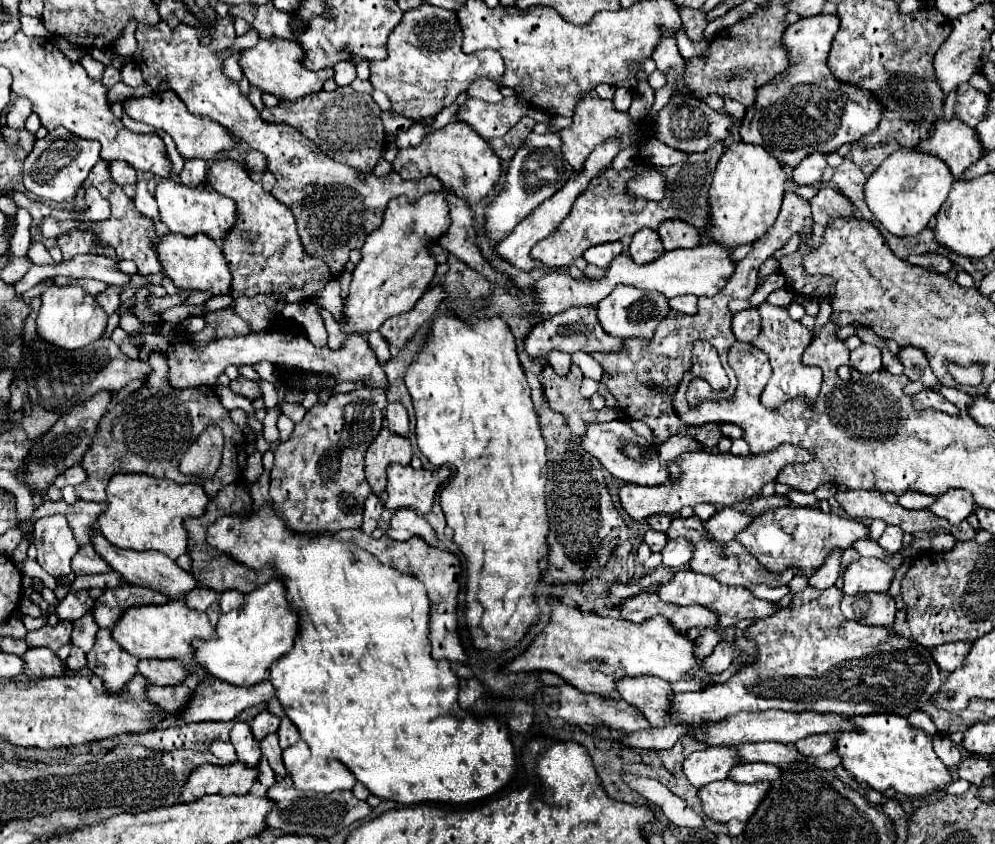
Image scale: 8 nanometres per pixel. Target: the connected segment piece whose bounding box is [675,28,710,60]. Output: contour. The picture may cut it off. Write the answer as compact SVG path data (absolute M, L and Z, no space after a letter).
M680 28L676 32L676 42L678 42L678 50L682 54L684 60L692 60L692 58L708 58L710 56L710 40L702 40L702 42L692 42Z

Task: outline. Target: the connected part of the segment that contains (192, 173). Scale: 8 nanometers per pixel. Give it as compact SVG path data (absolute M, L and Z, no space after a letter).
M198 158L186 160L186 164L178 176L178 180L186 186L198 186L204 182L204 178L206 178L206 162L198 160Z

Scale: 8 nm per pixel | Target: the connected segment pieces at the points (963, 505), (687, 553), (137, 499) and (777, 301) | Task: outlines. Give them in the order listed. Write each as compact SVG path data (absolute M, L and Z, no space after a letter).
M950 488L948 492L936 496L936 502L930 504L928 510L952 524L960 524L970 512L976 510L976 504L968 492L960 488Z
M678 538L677 540L668 540L668 544L664 546L662 552L662 566L666 568L682 568L690 562L693 553L693 546L688 544L685 538Z
M114 474L106 488L108 510L98 520L98 530L118 548L158 550L176 560L188 552L184 518L206 512L208 496L200 484L176 484L166 478L144 474Z
M780 288L774 294L770 294L766 302L772 306L784 306L786 308L792 302L792 298L794 298L794 292L790 288Z

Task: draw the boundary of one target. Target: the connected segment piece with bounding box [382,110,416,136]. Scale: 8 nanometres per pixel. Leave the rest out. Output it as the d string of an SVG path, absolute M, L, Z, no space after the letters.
M394 110L392 112L382 112L382 122L384 122L384 128L390 136L396 136L400 130L406 130L412 124L416 124L416 120L408 120L408 118L396 114Z

